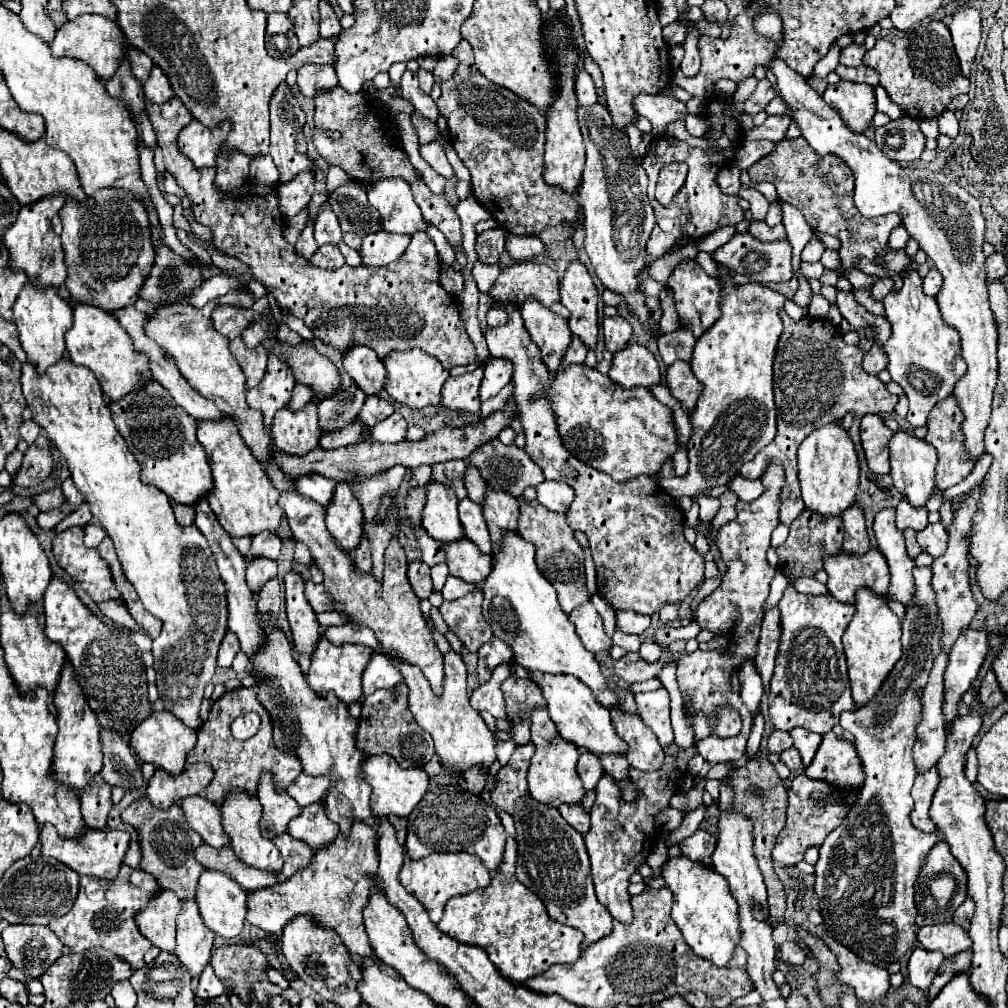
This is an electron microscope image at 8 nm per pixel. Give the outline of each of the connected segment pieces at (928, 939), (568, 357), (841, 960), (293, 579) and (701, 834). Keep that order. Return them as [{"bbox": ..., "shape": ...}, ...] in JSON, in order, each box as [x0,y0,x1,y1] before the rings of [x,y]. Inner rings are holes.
[{"bbox":[918,922,972,958],"shape":[[[954,922],[946,924],[932,924],[932,926],[922,926],[918,930],[918,942],[926,950],[940,950],[946,958],[968,950],[972,946],[972,940],[968,932]]]},{"bbox":[562,336,588,366],"shape":[[[572,336],[572,342],[570,342],[570,346],[568,346],[568,350],[566,350],[564,358],[562,358],[562,366],[574,364],[574,362],[576,364],[584,364],[586,352],[588,352],[586,344],[582,344],[582,340],[578,336]]]},{"bbox":[822,932,890,1006],"shape":[[[824,932],[822,936],[824,944],[834,952],[840,970],[836,972],[836,976],[840,978],[840,982],[848,984],[854,988],[854,994],[860,1000],[866,1002],[874,1002],[876,1006],[882,1004],[890,984],[888,984],[888,970],[876,964],[870,964],[866,960],[862,960],[858,954],[854,954],[848,946],[840,944],[838,940],[834,940],[828,932]]]},{"bbox":[284,570,320,654],"shape":[[[290,570],[284,576],[286,586],[286,614],[292,628],[292,638],[296,652],[312,654],[318,638],[320,638],[320,624],[316,620],[316,612],[312,610],[310,602],[304,596],[304,578]]]},{"bbox":[680,830,718,860],"shape":[[[698,830],[690,838],[686,838],[680,846],[682,846],[682,854],[688,856],[690,860],[702,860],[706,856],[712,856],[712,852],[716,848],[716,842],[718,842],[716,834],[712,836],[710,832]]]}]

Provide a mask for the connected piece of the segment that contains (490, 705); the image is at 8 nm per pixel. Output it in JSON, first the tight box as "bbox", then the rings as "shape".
{"bbox":[470,664,510,718],"shape":[[[502,664],[498,670],[494,670],[494,676],[486,686],[480,686],[472,696],[470,704],[478,712],[490,712],[494,718],[506,718],[506,706],[504,706],[504,694],[500,690],[502,682],[510,676],[510,666]]]}

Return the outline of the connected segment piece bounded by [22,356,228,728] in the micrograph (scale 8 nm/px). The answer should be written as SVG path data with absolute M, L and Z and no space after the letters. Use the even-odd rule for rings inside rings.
M62 356L60 362L46 368L44 374L36 372L36 366L30 362L22 364L22 392L28 402L28 408L34 414L34 422L42 426L46 436L56 444L62 456L68 462L68 470L86 504L90 506L92 516L96 516L112 538L116 554L120 558L122 570L126 578L134 584L144 608L162 620L162 632L152 644L154 654L154 670L158 674L156 686L160 692L160 700L164 710L170 710L174 716L182 718L190 728L198 728L202 722L198 718L198 710L202 704L204 686L212 680L216 670L216 654L218 646L226 634L228 606L224 584L220 582L220 574L210 552L210 546L204 534L196 526L180 526L174 518L170 500L154 486L144 486L140 482L140 466L134 454L124 444L110 410L104 402L104 392L96 380L96 376L84 368L76 366L70 358ZM194 632L196 648L180 648L180 640Z

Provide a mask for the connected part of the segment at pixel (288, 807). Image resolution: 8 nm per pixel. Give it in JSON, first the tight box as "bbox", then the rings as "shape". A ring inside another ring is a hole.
{"bbox":[258,772,302,838],"shape":[[[270,772],[260,774],[258,782],[258,800],[262,804],[262,820],[260,830],[266,838],[274,838],[288,830],[288,822],[302,812],[298,802],[290,798],[282,788],[276,786],[274,776]]]}

